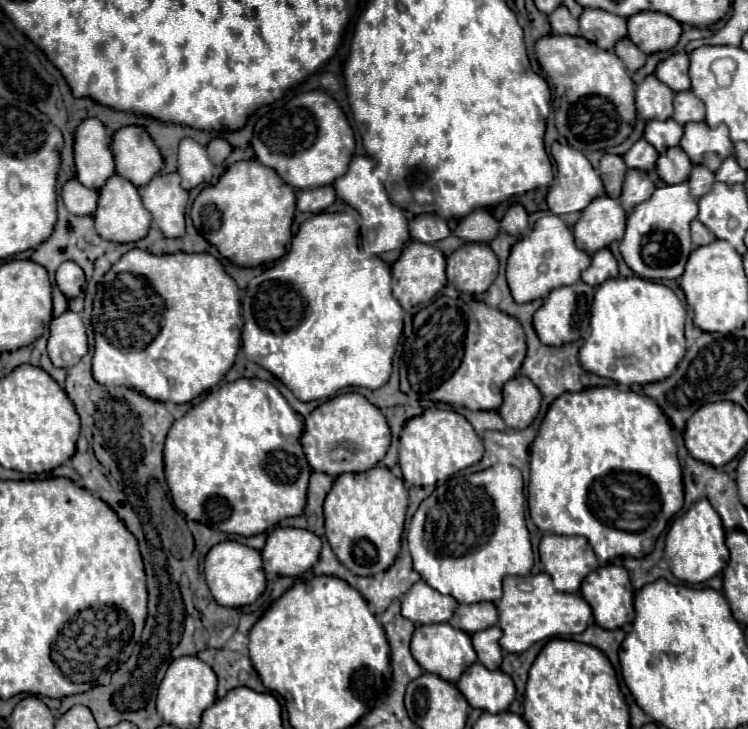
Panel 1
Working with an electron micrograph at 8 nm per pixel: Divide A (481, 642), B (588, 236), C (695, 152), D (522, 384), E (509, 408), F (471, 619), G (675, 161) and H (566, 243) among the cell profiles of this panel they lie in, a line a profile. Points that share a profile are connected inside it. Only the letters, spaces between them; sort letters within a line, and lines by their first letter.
A
B
C
D E
F
G
H

